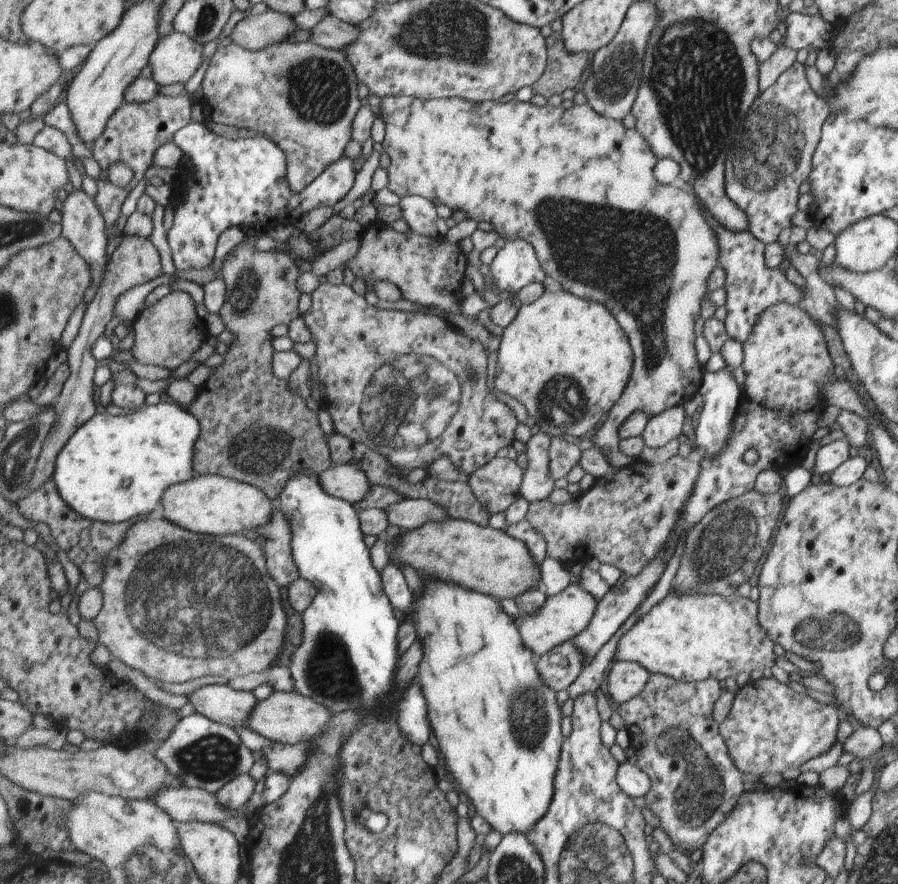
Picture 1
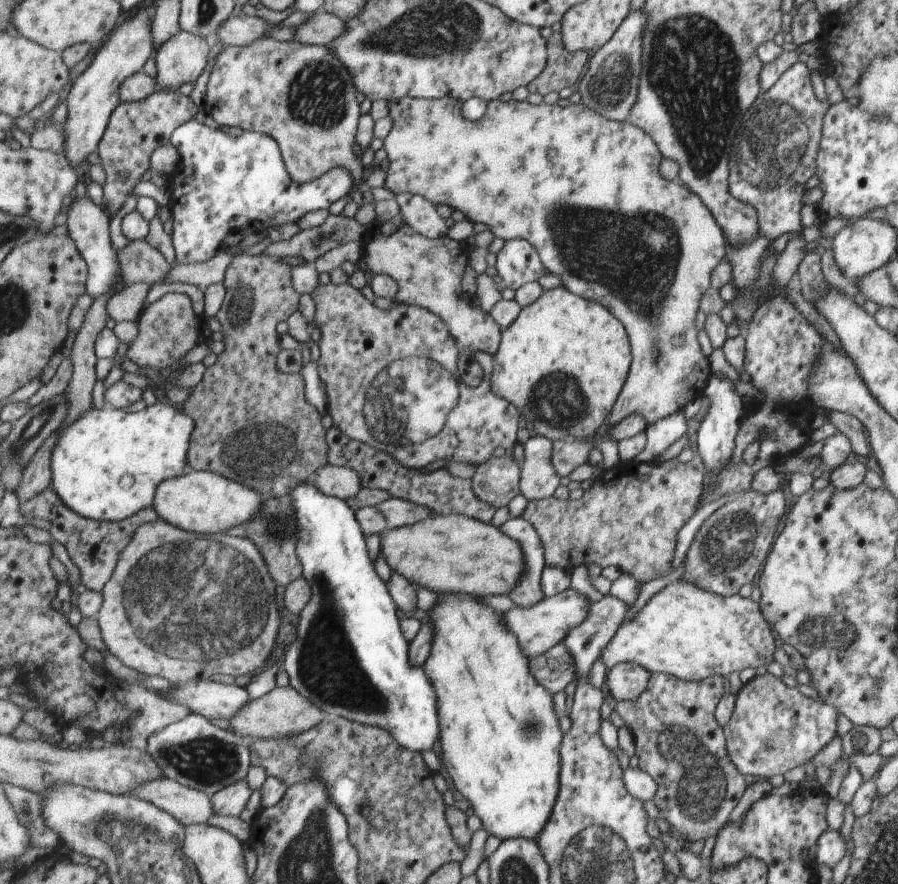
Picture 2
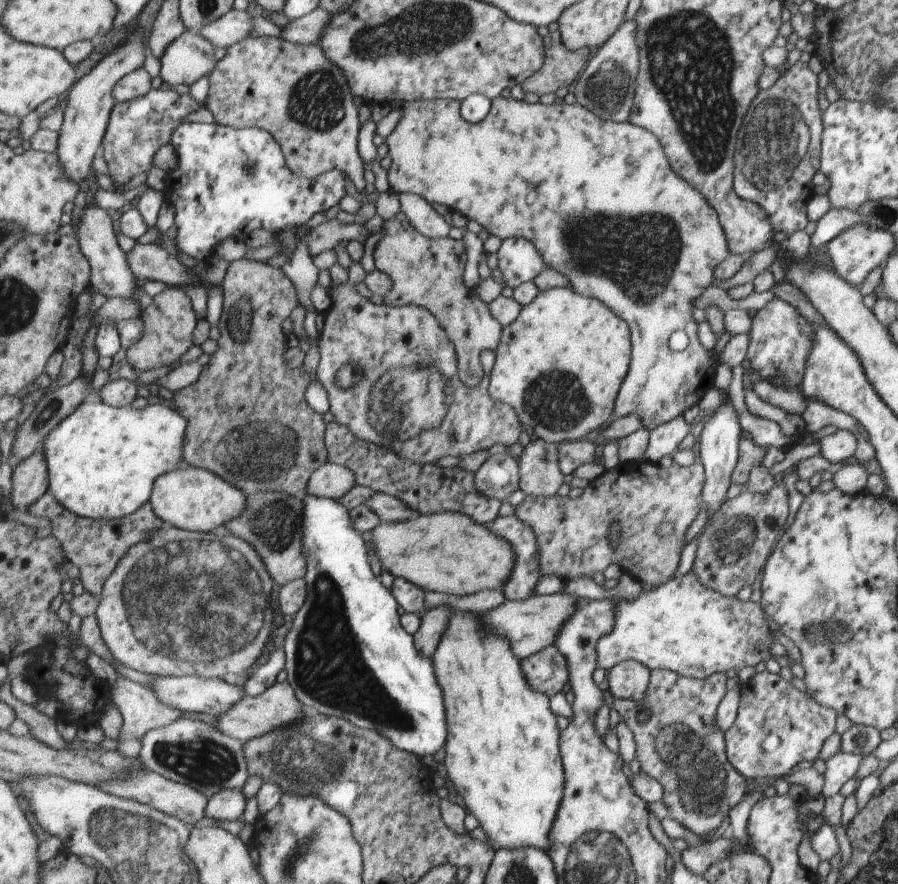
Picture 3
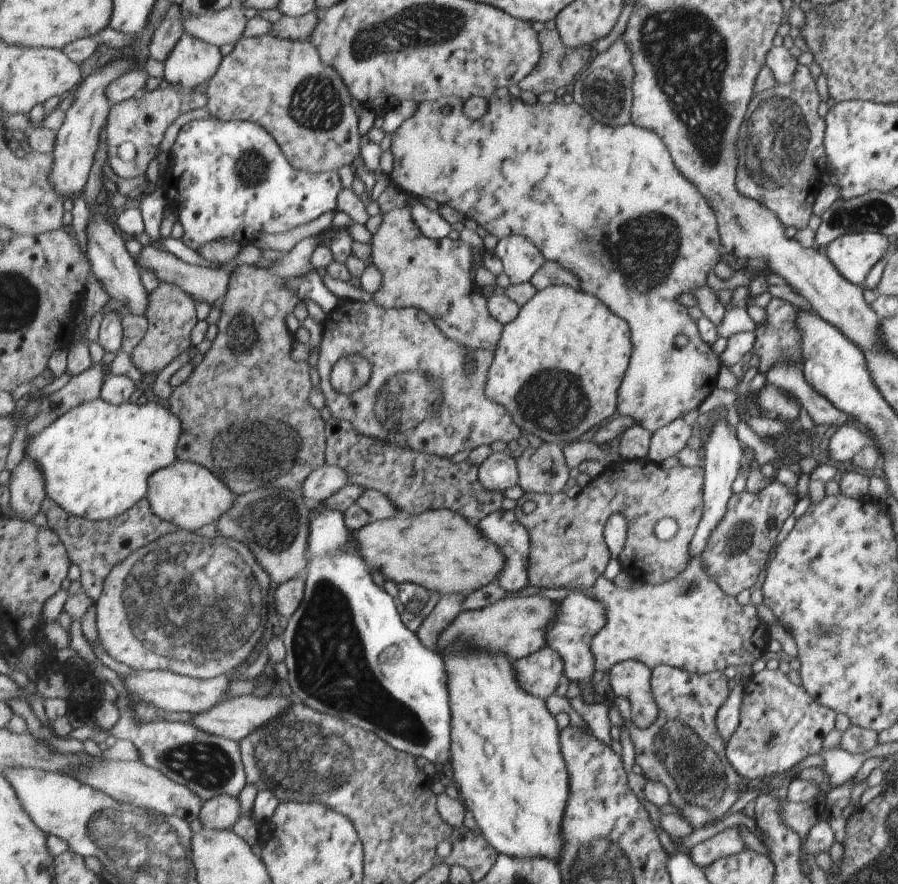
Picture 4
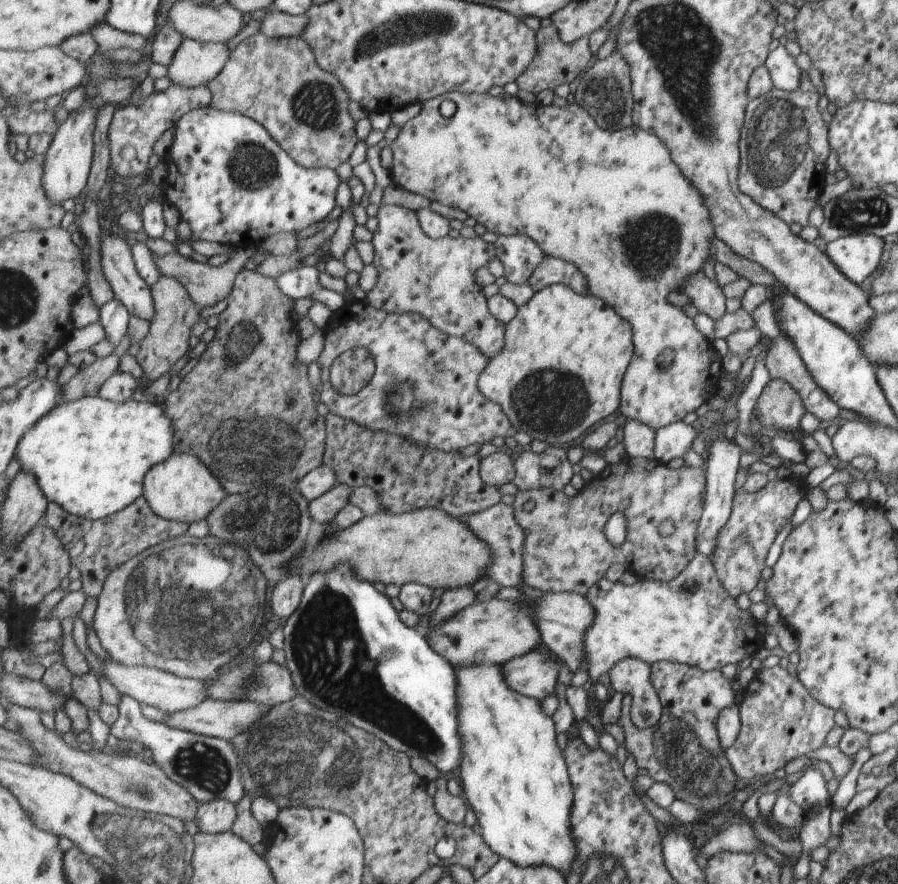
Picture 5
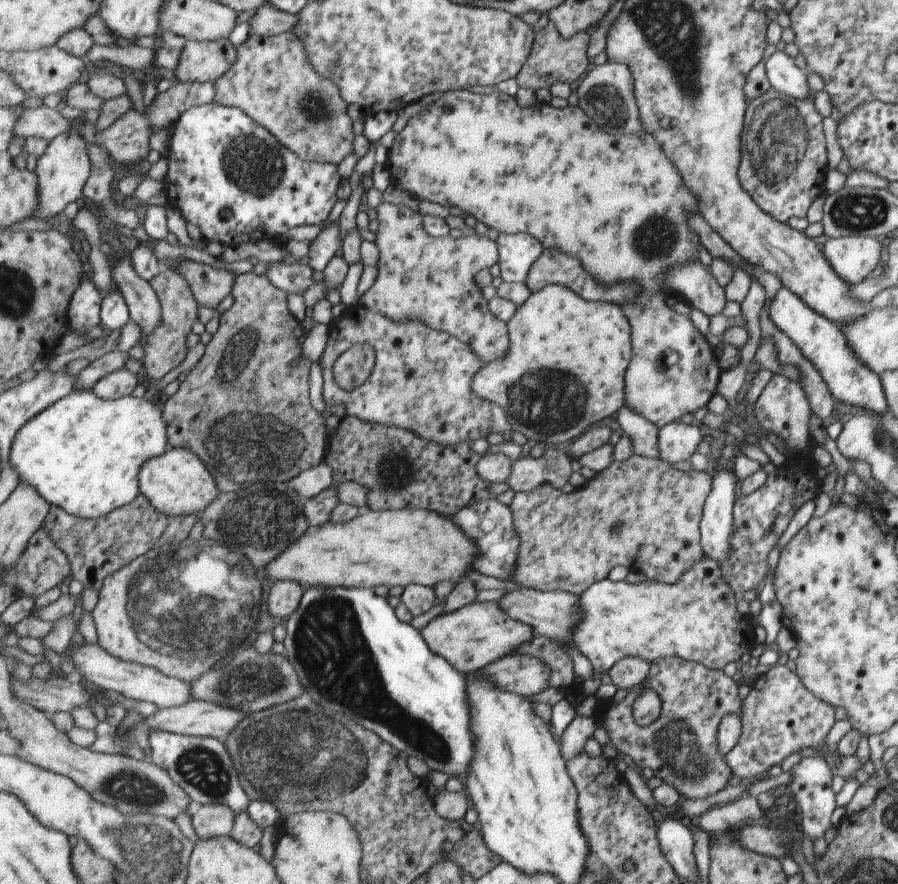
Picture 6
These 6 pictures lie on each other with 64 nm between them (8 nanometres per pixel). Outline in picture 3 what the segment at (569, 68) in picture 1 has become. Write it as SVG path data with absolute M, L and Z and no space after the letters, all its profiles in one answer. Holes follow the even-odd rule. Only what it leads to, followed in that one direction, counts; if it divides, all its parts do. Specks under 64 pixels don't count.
M548 32L543 38L545 62L532 74L521 87L524 92L533 92L541 96L554 92L563 86L569 86L577 78L577 72L585 66L589 49L587 47L568 51L560 39L560 32Z

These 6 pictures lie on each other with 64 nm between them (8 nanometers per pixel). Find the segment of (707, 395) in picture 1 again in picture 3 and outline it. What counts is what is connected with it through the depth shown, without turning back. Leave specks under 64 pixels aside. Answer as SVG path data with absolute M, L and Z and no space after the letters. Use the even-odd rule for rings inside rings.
M729 398L725 399L723 404L719 405L710 413L710 417L704 423L702 429L700 430L699 436L699 460L703 462L704 465L704 475L705 475L705 482L704 482L704 500L703 504L707 505L707 521L704 526L708 523L710 516L721 506L721 500L723 495L725 494L727 487L729 486L730 482L730 474L739 458L739 440L740 440L740 430L741 426L737 421L737 412L735 408L731 405Z

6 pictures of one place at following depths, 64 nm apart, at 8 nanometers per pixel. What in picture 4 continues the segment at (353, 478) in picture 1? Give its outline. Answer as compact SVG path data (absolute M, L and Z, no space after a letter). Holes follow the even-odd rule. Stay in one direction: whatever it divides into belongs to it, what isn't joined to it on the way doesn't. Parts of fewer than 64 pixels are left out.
M323 465L304 482L303 494L311 504L323 503L349 486L347 469L337 465Z

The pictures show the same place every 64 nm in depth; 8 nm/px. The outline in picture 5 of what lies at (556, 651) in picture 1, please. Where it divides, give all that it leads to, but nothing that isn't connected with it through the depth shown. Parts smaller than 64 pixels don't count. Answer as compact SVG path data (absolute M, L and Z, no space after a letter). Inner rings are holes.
M549 649L528 652L509 659L500 666L509 688L528 697L542 700L552 694L560 666Z

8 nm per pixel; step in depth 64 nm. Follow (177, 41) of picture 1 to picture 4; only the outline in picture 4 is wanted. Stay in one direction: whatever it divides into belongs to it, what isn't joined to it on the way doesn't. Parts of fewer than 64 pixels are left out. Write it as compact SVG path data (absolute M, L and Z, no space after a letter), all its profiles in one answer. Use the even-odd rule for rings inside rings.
M185 33L163 63L163 77L171 85L180 84L184 89L193 89L199 84L207 84L216 75L216 72L220 70L224 58L219 46L205 42L205 40L201 40L192 34Z

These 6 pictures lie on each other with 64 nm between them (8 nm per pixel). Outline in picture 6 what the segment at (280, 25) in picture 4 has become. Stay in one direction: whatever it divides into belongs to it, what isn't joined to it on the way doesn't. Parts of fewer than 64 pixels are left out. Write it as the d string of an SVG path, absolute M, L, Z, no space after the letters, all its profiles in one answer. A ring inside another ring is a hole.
M267 3L255 11L249 25L251 33L259 36L272 37L283 33L293 33L300 23L300 16L275 8Z

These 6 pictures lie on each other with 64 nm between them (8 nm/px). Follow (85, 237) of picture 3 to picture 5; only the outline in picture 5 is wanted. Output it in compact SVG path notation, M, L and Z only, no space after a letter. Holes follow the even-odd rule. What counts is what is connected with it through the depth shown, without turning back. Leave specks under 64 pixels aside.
M109 231L100 233L100 268L103 277L110 285L114 297L119 299L130 312L131 315L153 322L156 313L155 299L152 295L152 288L143 280L137 268L135 260L131 254L129 243L118 235Z

